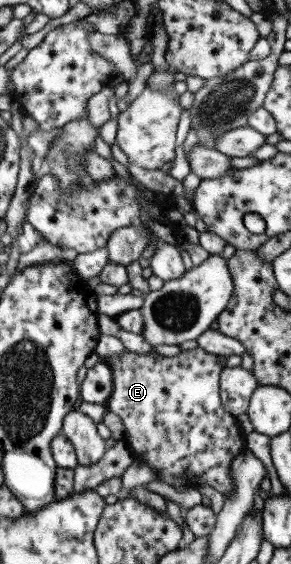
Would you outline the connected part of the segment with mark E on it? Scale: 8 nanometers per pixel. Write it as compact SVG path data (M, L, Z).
M198 347L181 350L172 357L154 355L133 354L125 350L104 360L112 375L111 394L104 403L106 412L115 413L121 419L123 440L137 461L157 472L159 481L171 486L172 478L183 478L191 483L201 479L225 497L232 492L231 463L245 449L245 439L239 434L234 417L224 411L220 403L218 377L224 366L217 362L217 355L205 353Z

